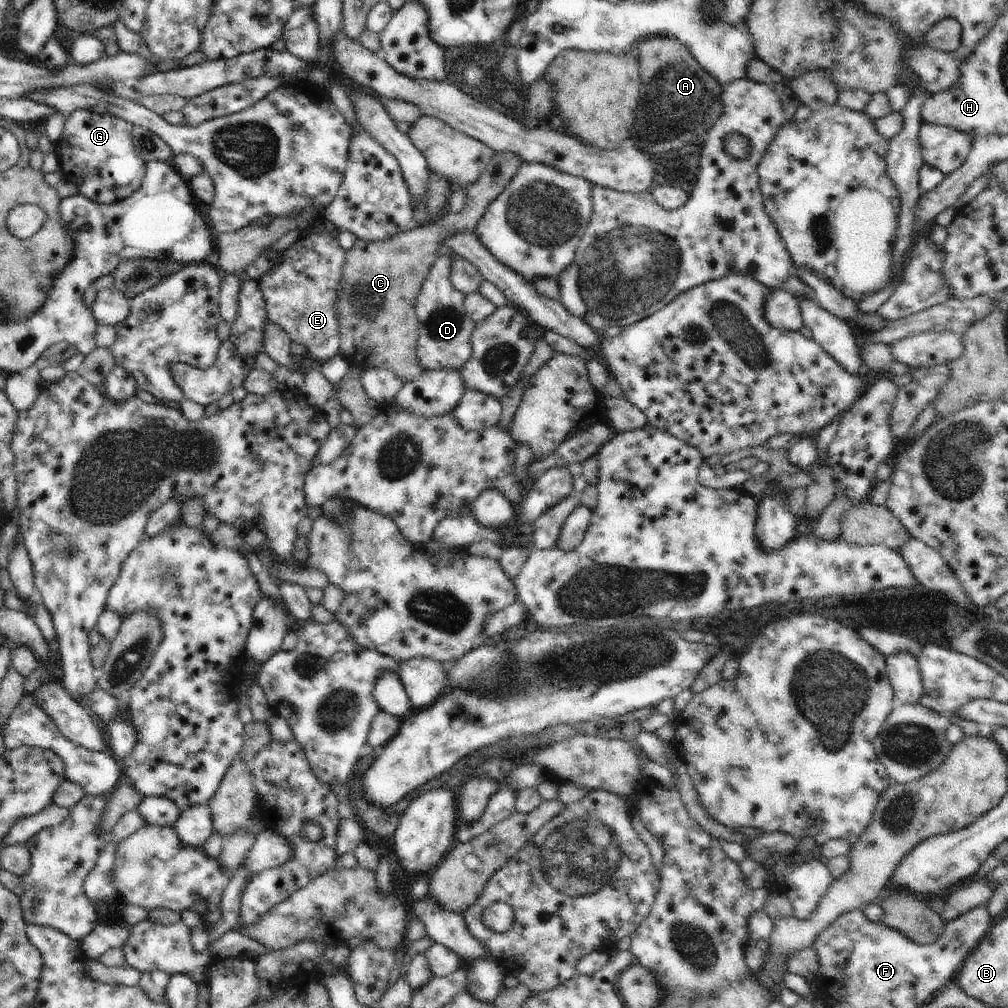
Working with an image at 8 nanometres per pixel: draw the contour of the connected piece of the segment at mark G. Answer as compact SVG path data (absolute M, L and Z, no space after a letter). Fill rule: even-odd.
M74 110L63 128L62 138L55 142L60 170L64 178L74 182L79 194L98 204L112 204L128 198L142 186L146 163L136 152L132 128L124 118L114 114L98 114L92 110Z

